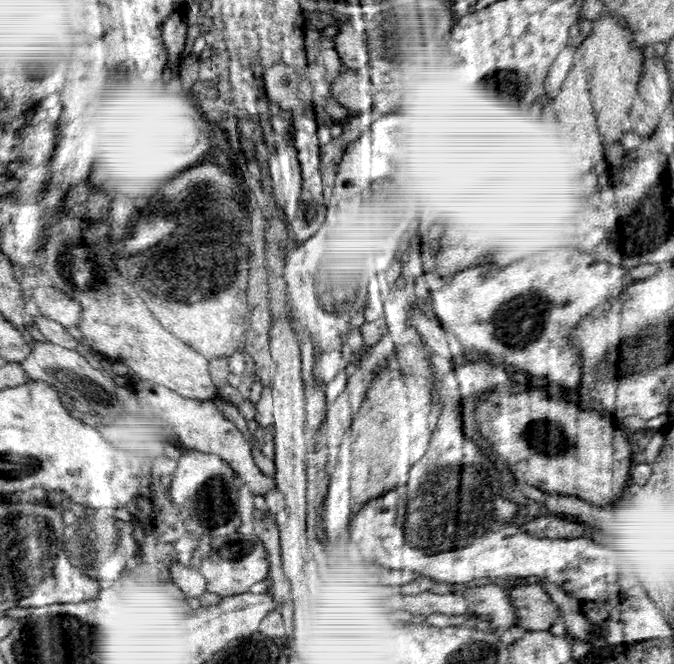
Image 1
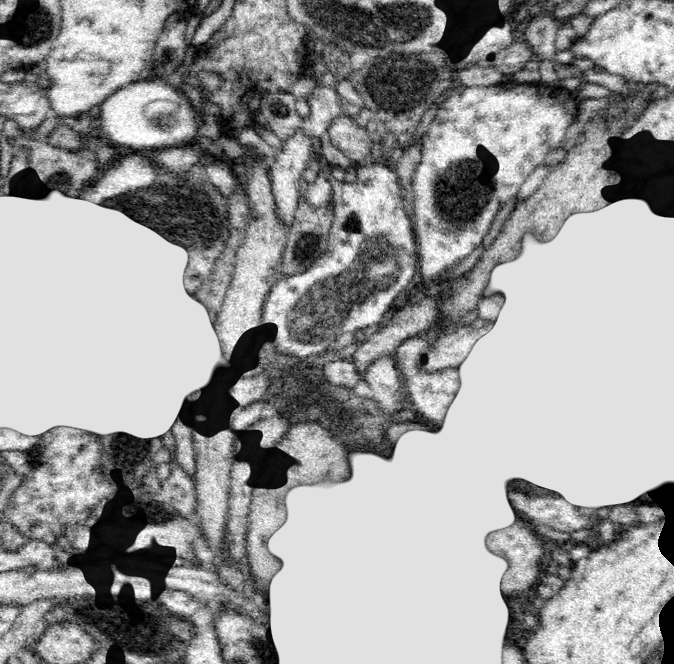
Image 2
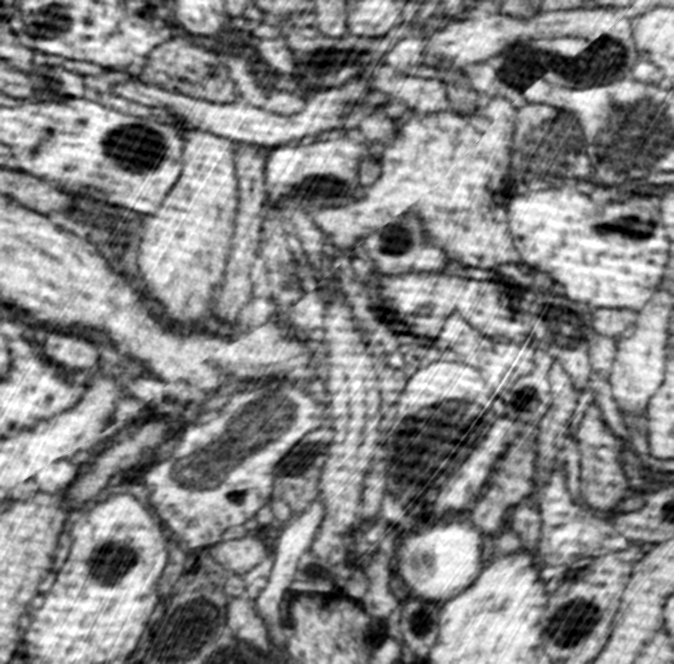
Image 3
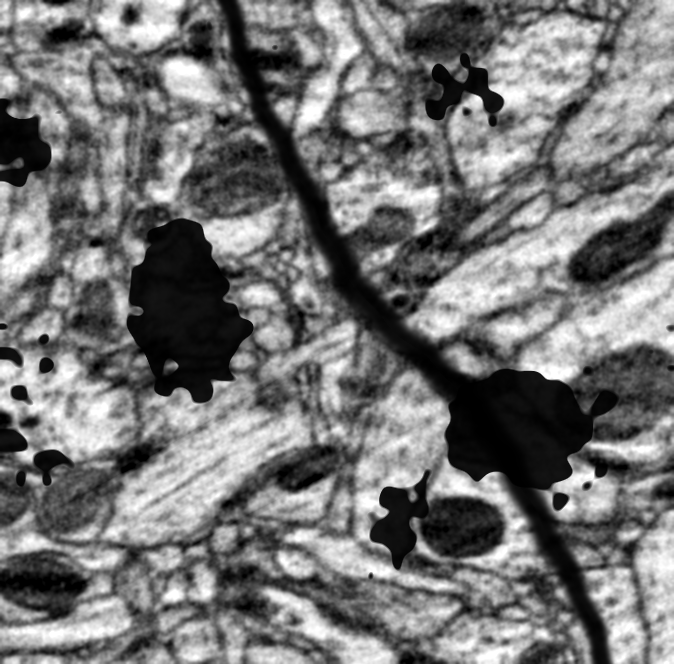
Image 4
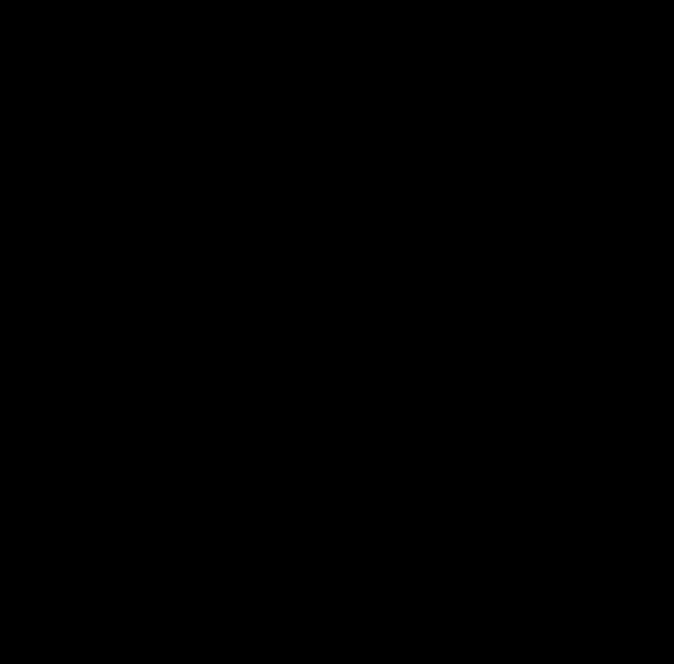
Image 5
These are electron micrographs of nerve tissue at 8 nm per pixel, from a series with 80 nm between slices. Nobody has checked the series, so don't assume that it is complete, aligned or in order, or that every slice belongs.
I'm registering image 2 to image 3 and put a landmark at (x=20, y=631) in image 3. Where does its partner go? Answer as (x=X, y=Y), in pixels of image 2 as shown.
(x=572, y=135)

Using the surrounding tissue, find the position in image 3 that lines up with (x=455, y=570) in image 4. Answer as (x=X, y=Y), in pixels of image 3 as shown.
(x=139, y=109)

